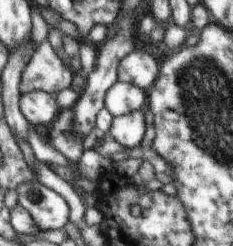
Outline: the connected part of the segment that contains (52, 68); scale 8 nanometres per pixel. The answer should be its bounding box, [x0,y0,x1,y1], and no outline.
[19,39,73,96]

